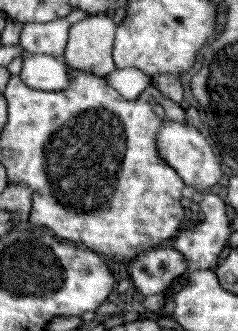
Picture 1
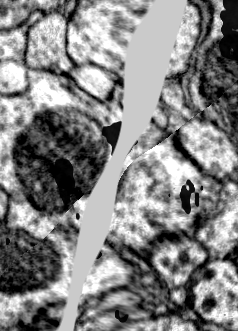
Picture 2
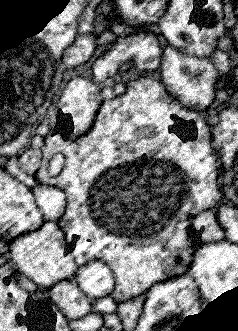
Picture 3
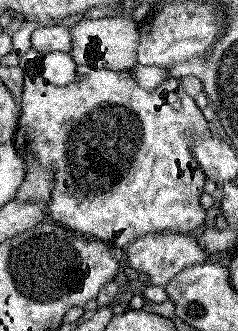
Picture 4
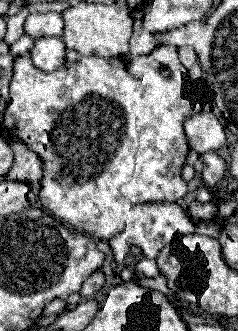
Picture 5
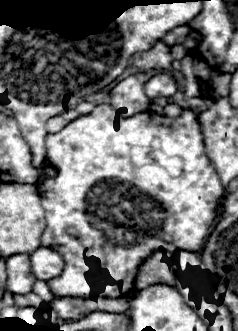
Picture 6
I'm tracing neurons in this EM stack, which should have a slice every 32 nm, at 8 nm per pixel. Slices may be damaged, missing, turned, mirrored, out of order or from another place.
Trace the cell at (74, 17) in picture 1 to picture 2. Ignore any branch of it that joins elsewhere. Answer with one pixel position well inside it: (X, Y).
(0, 45)

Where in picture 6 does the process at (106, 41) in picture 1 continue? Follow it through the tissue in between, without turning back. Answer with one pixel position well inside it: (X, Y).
(19, 221)

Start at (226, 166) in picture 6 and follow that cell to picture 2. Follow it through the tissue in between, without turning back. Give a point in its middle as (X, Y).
(174, 263)

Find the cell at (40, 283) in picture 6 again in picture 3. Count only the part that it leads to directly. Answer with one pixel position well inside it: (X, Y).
(107, 304)

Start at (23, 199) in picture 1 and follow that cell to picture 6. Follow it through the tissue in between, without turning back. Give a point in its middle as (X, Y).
(159, 268)

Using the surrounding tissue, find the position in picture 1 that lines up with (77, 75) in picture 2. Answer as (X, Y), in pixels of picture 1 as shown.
(117, 77)

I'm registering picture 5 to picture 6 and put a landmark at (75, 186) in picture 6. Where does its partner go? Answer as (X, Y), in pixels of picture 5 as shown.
(121, 90)

